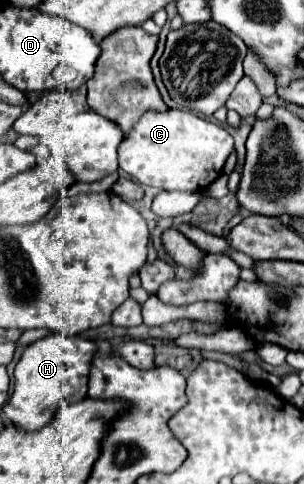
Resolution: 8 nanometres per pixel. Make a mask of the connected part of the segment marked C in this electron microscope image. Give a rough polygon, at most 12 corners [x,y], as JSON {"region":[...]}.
{"region":[[185,110],[147,112],[121,142],[139,184],[201,192],[233,136]]}

